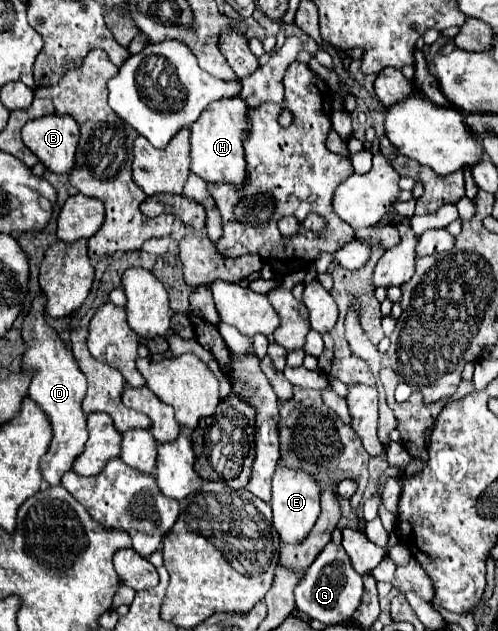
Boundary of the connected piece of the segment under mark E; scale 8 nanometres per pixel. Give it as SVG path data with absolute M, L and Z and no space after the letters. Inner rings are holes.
M277 465L275 475L273 475L271 509L273 509L273 525L283 543L299 543L309 535L311 527L315 525L315 521L321 513L319 493L321 493L321 487L317 485L317 481L313 481L313 477L309 473Z

